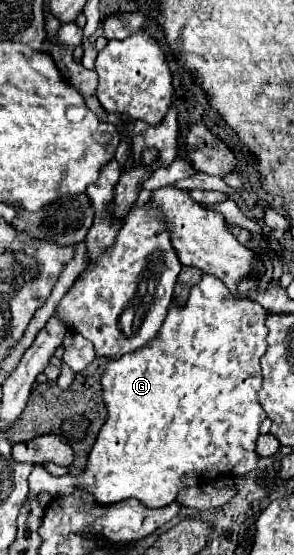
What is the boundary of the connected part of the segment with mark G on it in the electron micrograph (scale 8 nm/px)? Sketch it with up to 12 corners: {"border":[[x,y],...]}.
{"border":[[204,275],[108,363],[108,419],[43,491],[148,509],[254,471],[262,305]]}

